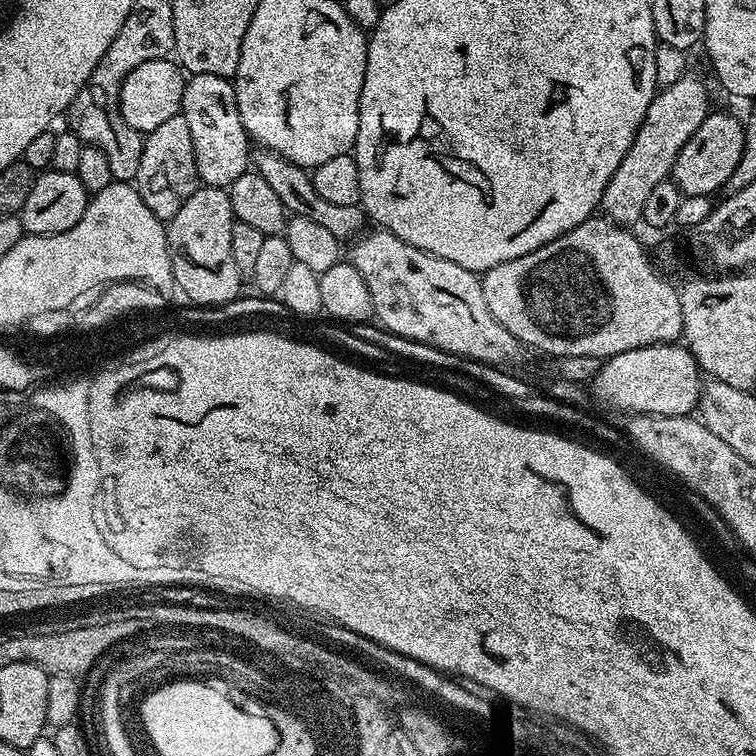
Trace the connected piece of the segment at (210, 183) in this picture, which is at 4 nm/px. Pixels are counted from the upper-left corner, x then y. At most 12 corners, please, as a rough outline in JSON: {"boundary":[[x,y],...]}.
{"boundary":[[189,75],[180,111],[199,183],[250,168],[233,81]]}

